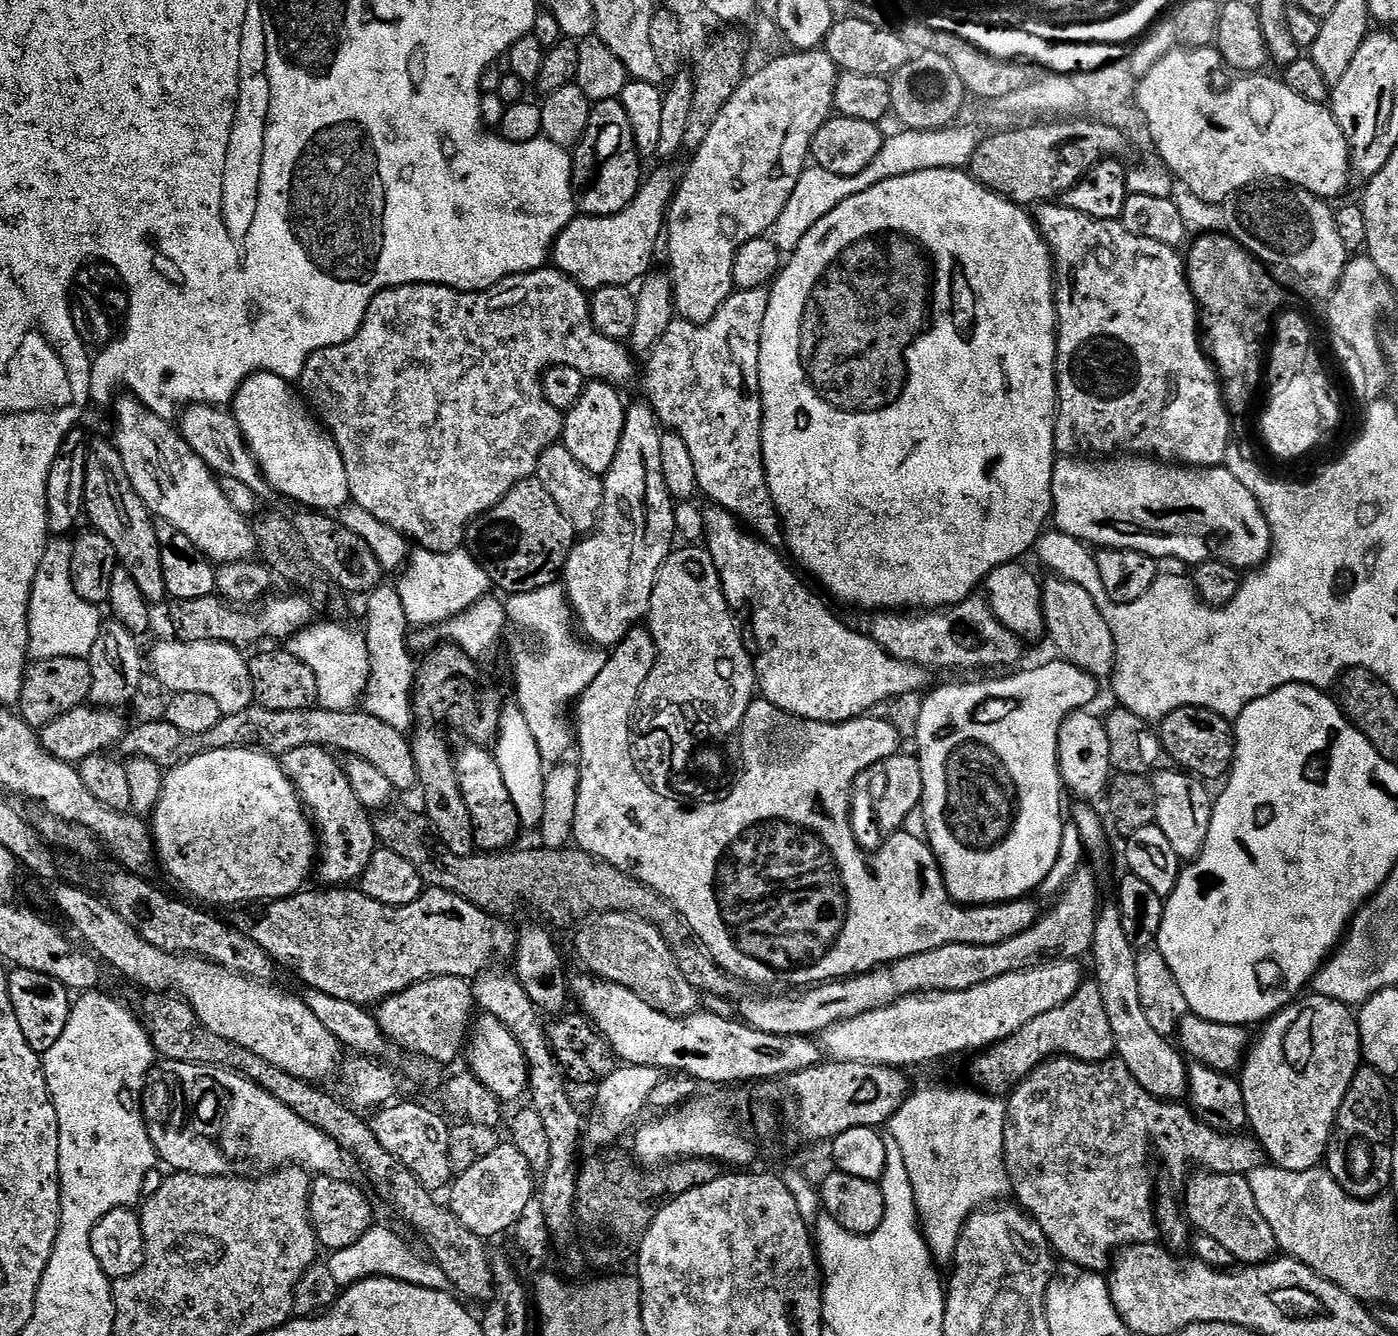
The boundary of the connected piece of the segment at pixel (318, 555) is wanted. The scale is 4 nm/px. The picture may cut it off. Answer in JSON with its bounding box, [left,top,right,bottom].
[294,510,382,594]

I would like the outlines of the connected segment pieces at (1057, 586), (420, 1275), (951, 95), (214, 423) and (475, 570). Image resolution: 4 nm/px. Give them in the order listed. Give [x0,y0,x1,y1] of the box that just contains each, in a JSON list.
[[1042,578,1116,677],[326,1226,453,1292],[890,50,966,131],[178,404,273,502],[396,548,492,627]]

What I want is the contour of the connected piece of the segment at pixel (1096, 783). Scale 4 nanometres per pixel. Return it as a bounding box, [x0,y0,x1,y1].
[1054,710,1114,802]

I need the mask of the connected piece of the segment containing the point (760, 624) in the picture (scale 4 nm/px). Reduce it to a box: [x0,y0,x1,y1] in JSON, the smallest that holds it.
[704,506,929,724]

